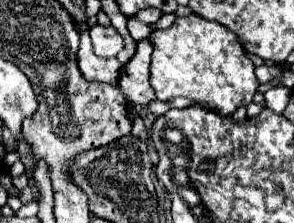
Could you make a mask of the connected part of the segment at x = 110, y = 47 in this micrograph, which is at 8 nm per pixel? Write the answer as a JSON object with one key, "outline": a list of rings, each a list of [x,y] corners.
{"outline":[[[95,25],[89,29],[93,51],[97,57],[115,57],[119,53],[119,33],[113,27]]]}

